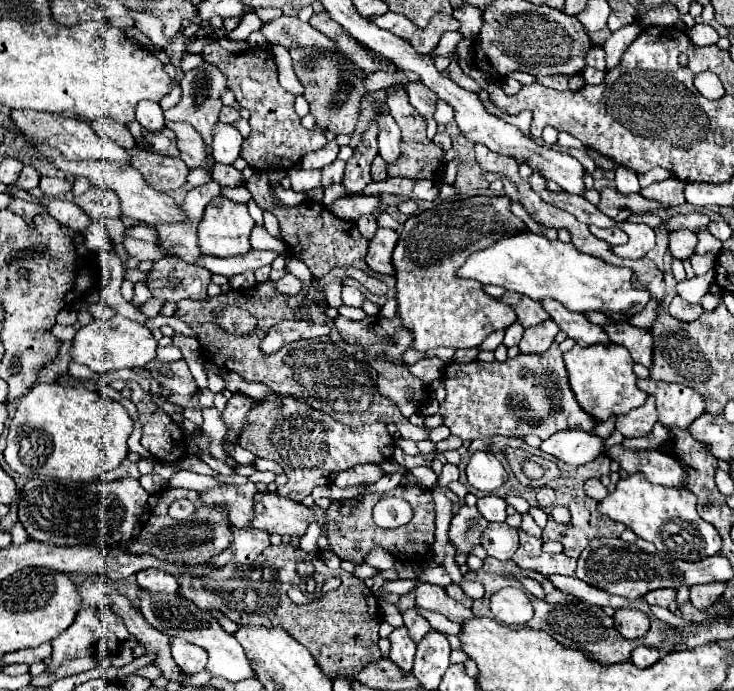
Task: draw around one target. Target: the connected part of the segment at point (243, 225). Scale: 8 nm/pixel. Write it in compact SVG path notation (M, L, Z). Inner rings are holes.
M217 196L213 198L203 214L203 220L199 222L199 248L203 254L207 256L219 256L219 258L229 258L229 256L237 256L237 254L245 254L251 250L249 244L249 234L253 228L253 220L247 212L245 204L235 204L233 200L225 198L225 196Z

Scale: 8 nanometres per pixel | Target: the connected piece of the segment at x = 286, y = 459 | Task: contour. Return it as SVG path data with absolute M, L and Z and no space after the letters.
M281 396L281 406L273 406L271 400L259 400L247 418L251 418L251 426L243 430L239 444L259 458L277 462L285 470L289 480L277 492L295 502L309 496L315 486L335 482L337 474L351 466L365 462L381 464L393 454L393 438L383 422L351 428L291 396Z

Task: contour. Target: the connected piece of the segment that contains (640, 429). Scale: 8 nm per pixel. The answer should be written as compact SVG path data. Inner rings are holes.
M647 398L647 402L629 414L617 416L615 430L619 430L625 438L637 438L647 436L657 422L657 410L655 410L655 398Z

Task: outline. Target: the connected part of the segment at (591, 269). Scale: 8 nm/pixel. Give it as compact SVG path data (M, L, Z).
M527 228L515 236L495 242L485 250L471 254L467 262L459 268L459 278L471 278L481 284L495 284L509 292L529 296L533 300L553 298L571 312L629 310L631 314L637 314L649 302L649 292L635 290L631 286L633 282L631 268L611 266L595 256L579 252L573 244L549 240Z

